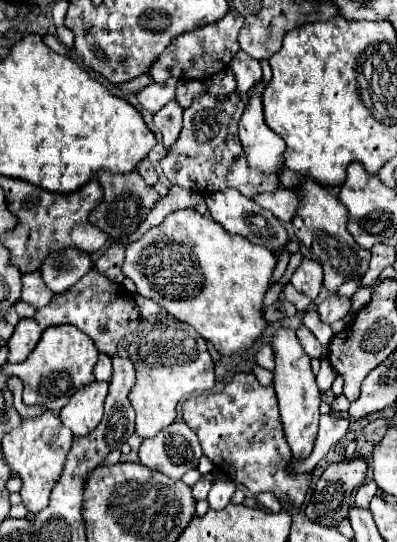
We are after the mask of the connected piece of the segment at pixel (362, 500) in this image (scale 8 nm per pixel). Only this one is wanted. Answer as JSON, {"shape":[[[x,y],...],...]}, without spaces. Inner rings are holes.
{"shape":[[[370,482],[370,488],[358,488],[358,492],[356,492],[356,506],[368,508],[368,504],[370,504],[372,496],[376,494],[376,490],[378,490],[378,486],[374,482]]]}

